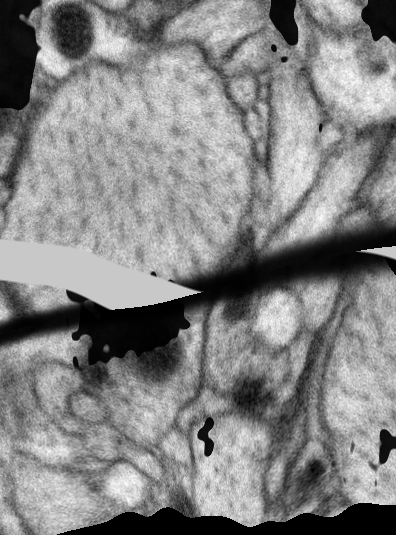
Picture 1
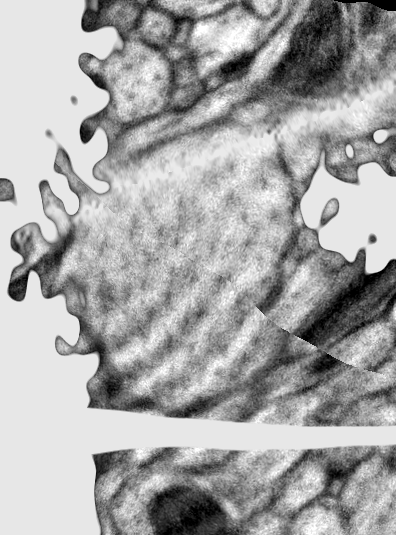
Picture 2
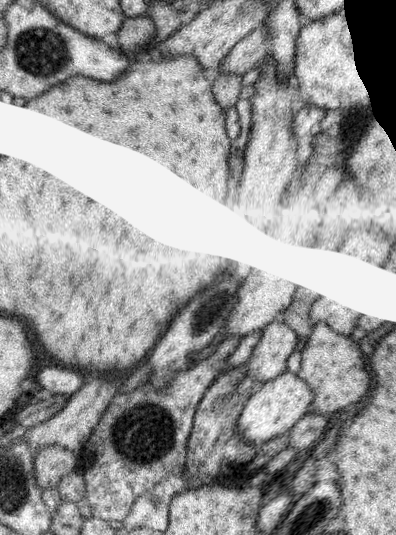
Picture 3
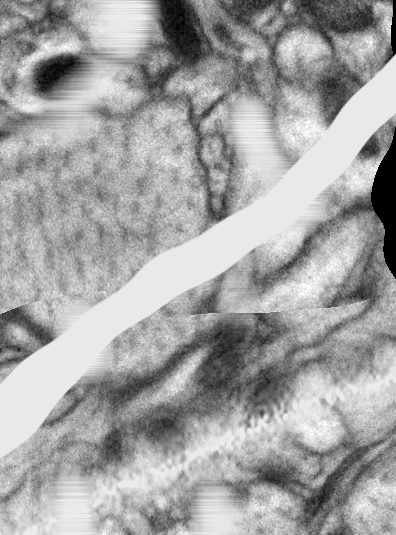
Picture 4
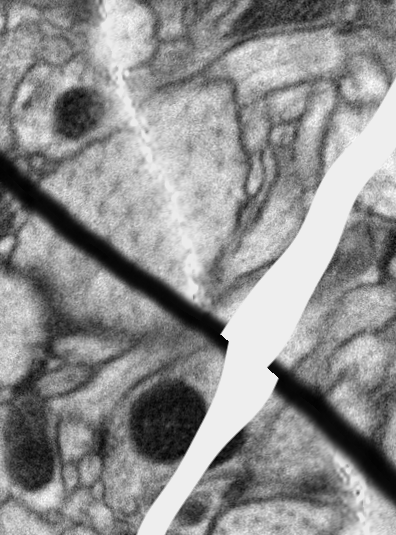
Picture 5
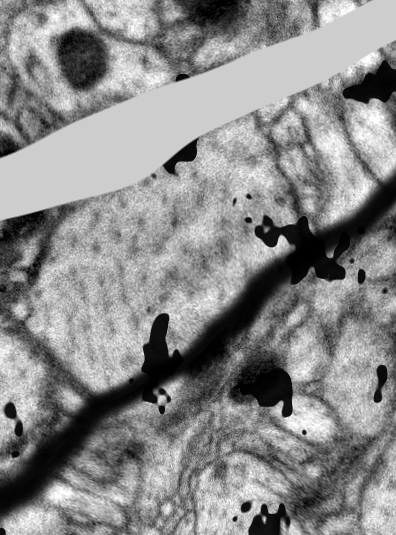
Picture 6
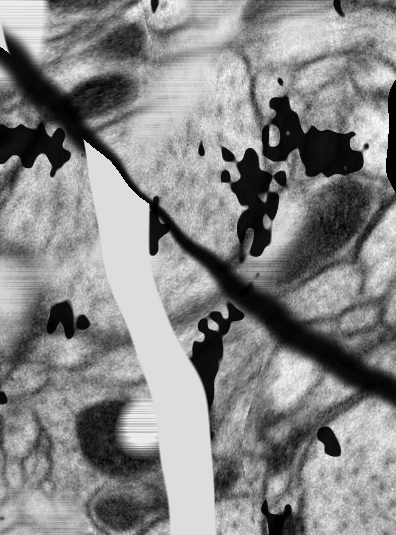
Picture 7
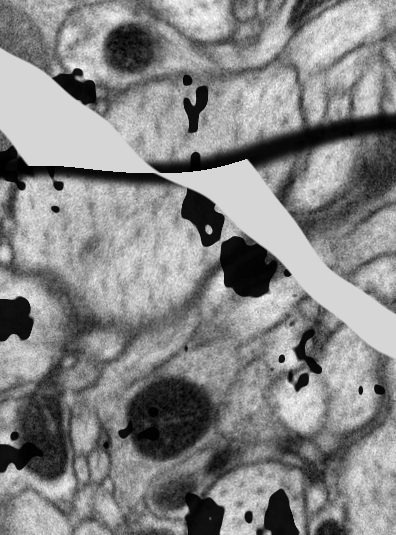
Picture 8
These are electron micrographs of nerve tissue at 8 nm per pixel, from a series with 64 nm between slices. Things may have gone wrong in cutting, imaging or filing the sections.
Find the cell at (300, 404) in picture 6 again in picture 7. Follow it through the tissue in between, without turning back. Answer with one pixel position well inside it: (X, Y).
(295, 372)

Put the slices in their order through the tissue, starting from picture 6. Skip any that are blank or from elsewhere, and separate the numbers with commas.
6, 4, 1, 3, 5, 8, 7, 2

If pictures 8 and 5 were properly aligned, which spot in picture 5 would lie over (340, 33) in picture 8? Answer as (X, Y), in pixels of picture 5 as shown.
(295, 61)

